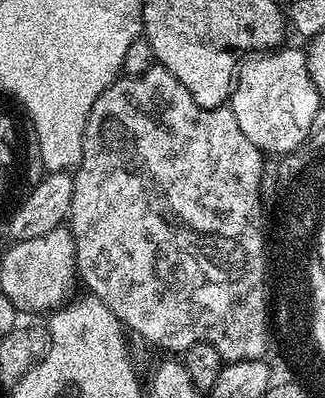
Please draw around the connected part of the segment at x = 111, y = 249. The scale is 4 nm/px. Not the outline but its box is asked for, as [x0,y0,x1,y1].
[70,64,270,363]

